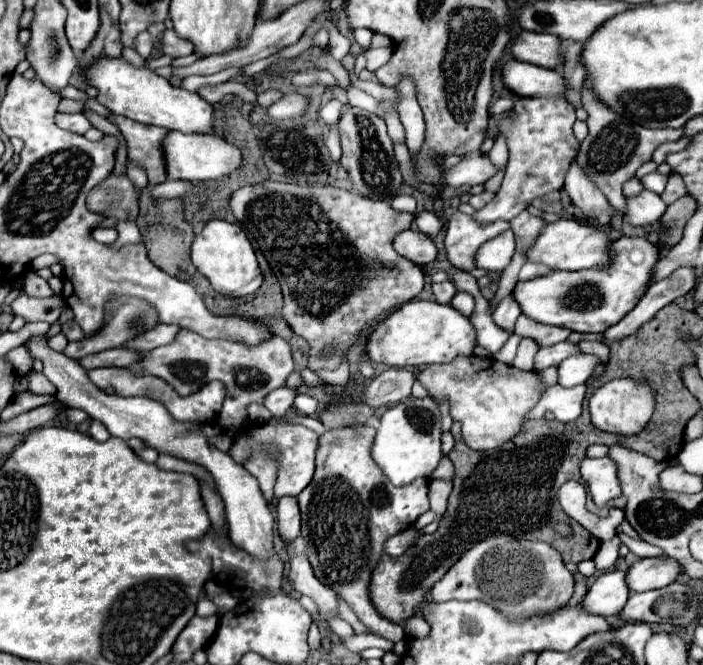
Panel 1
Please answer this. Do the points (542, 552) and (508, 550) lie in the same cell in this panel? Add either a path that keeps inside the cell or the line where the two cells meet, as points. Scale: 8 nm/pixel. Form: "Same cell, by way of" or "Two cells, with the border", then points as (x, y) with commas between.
Same cell, by way of (525, 559)

